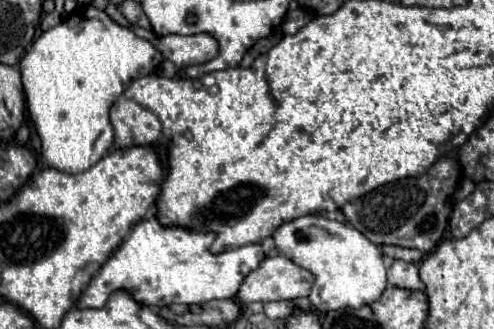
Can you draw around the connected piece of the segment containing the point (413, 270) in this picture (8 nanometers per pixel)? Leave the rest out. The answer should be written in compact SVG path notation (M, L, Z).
M394 261L394 265L388 269L388 285L402 289L424 289L418 277L418 265L406 261Z

